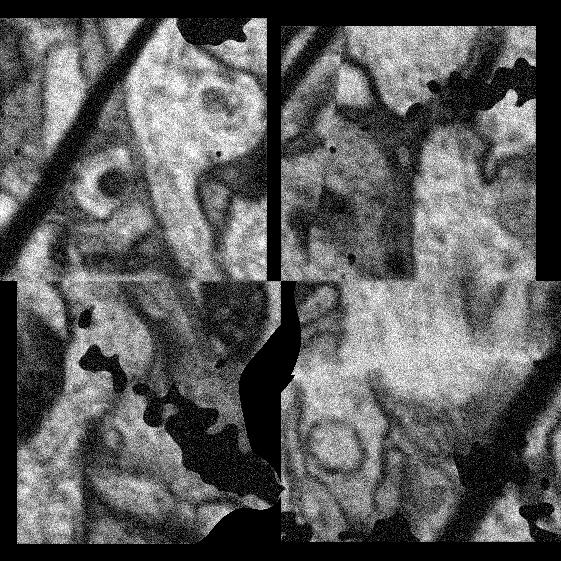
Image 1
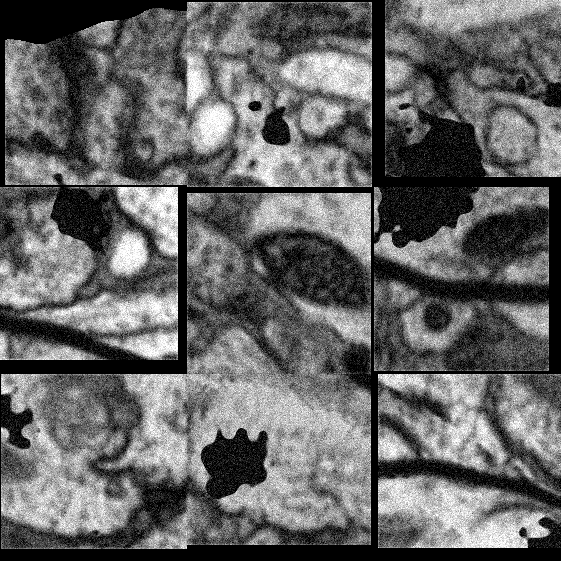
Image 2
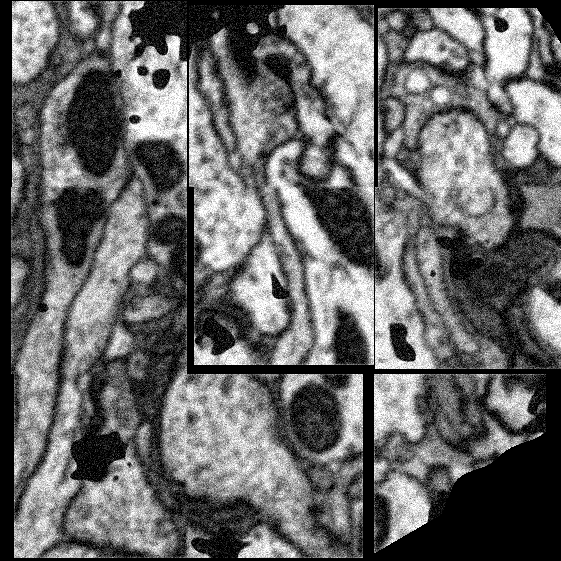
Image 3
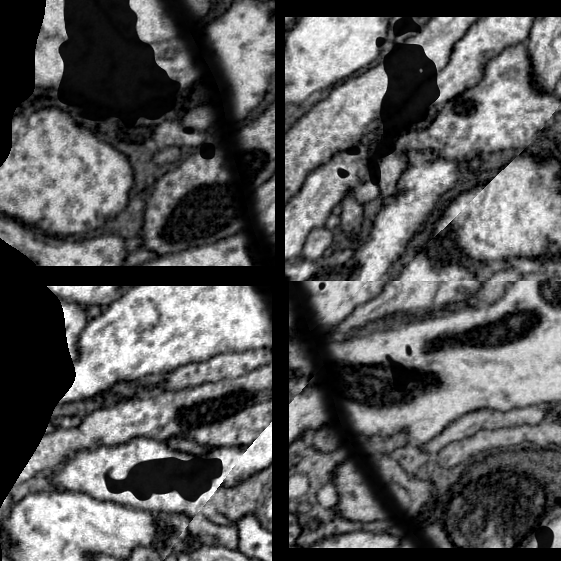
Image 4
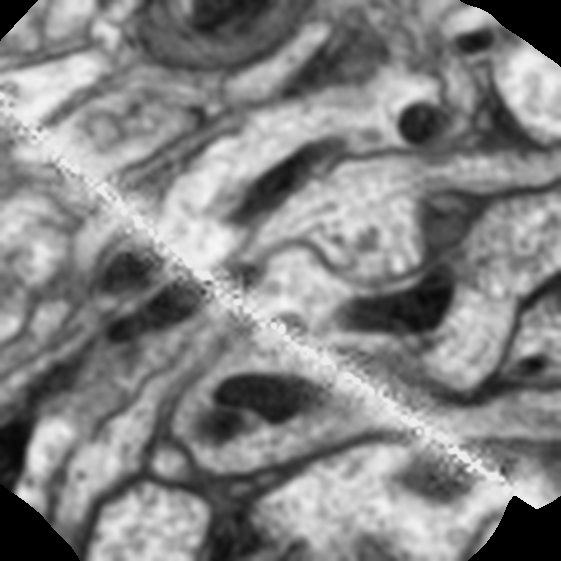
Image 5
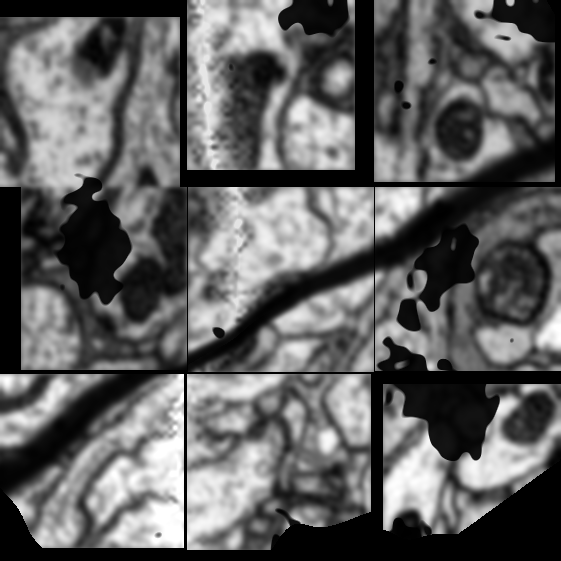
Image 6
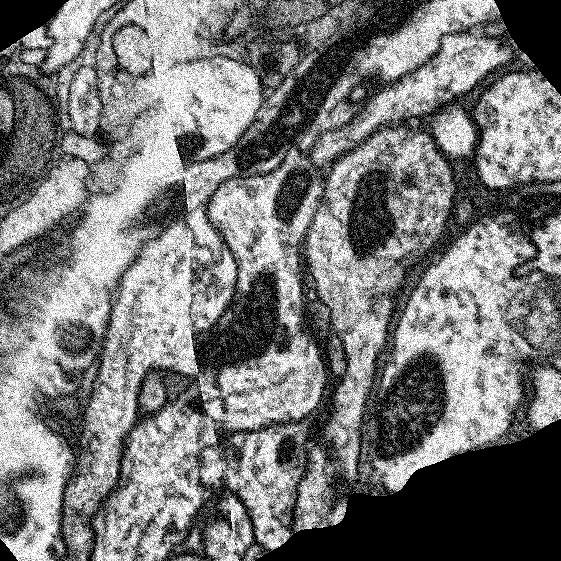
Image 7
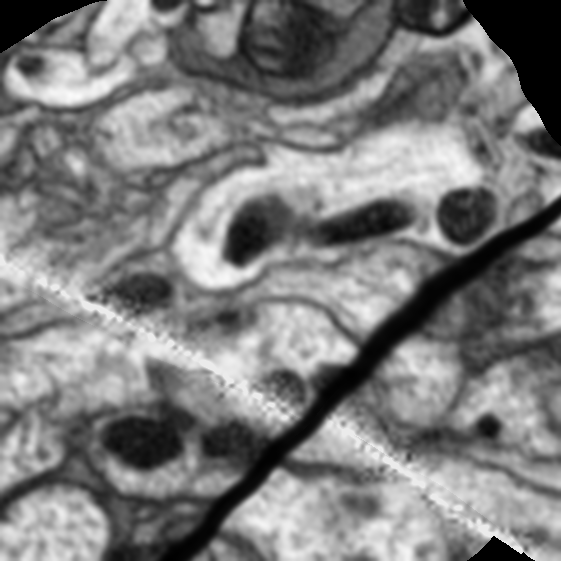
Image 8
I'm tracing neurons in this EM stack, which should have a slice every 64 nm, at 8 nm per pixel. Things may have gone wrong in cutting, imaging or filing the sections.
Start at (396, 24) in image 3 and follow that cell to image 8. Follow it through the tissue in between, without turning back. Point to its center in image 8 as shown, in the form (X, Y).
(44, 139)

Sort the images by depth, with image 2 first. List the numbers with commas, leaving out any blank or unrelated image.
2, 1, 7, 5, 6, 8, 4, 3

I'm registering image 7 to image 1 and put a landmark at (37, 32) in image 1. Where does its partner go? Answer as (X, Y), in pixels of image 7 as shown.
(68, 134)

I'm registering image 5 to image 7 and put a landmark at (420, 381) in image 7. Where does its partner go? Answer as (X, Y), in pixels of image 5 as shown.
(419, 475)

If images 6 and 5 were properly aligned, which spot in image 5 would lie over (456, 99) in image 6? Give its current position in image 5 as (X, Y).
(454, 129)

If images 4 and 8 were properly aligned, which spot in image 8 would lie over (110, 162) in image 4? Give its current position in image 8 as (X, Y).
(95, 537)

